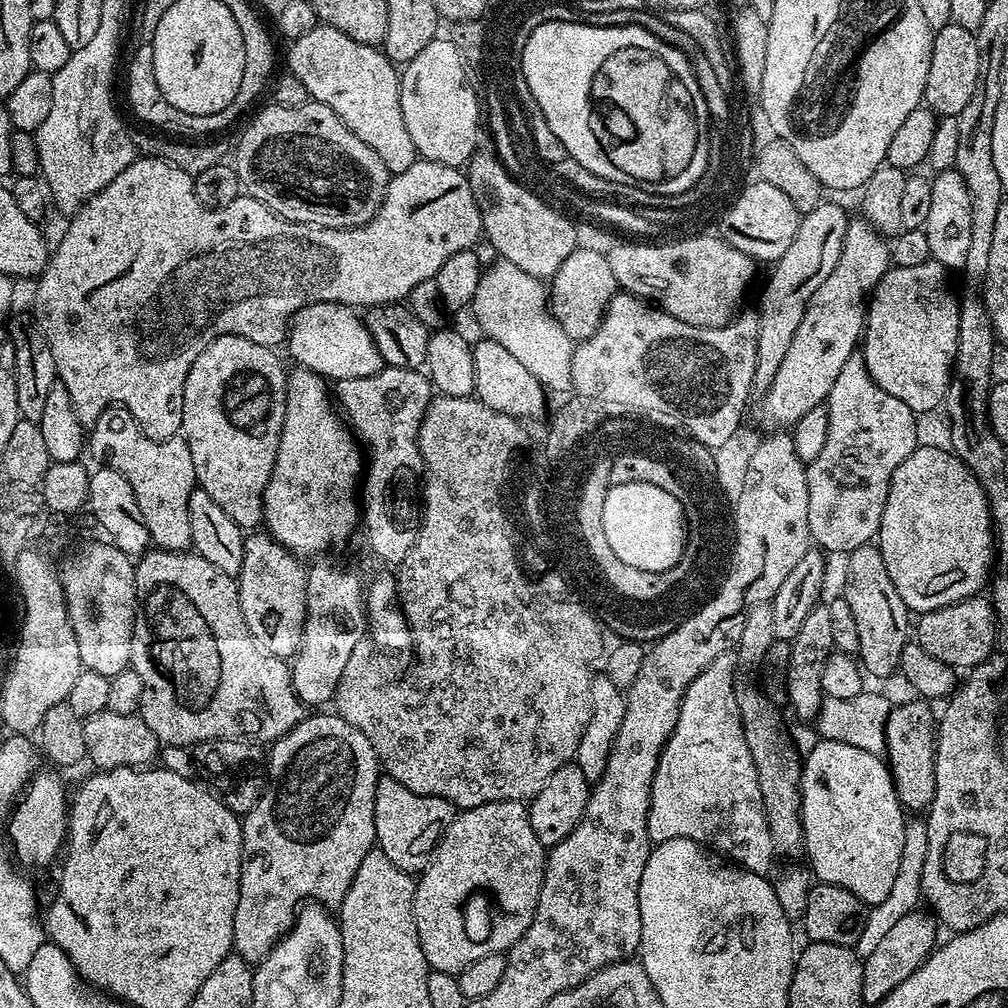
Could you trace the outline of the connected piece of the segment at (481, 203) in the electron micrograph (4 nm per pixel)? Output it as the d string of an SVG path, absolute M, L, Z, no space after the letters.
M477 151L466 165L466 175L470 190L478 202L478 208L484 222L483 235L494 244L498 257L508 260L526 274L539 278L550 278L566 258L578 247L576 228L560 212L555 212L544 200L539 200L528 188L523 188L521 181L504 168L500 160L491 151Z

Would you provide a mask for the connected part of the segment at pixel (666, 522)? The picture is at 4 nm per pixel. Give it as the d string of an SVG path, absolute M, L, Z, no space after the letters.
M647 482L614 485L602 506L602 525L610 547L623 562L640 570L666 572L684 554L686 523L683 506L673 494Z

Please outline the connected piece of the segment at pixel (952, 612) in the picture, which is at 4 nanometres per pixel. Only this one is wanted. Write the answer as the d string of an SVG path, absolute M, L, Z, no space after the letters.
M984 594L942 606L938 610L930 610L917 620L920 621L914 624L915 643L920 644L922 650L934 654L934 658L941 659L957 670L978 666L978 662L986 659L998 643L996 612L992 609L989 597Z

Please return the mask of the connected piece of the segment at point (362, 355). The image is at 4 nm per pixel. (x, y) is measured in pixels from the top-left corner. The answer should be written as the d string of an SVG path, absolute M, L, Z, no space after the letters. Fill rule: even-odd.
M318 302L297 312L290 321L287 348L299 367L318 373L328 382L370 378L370 374L378 374L386 367L367 323L349 304Z

